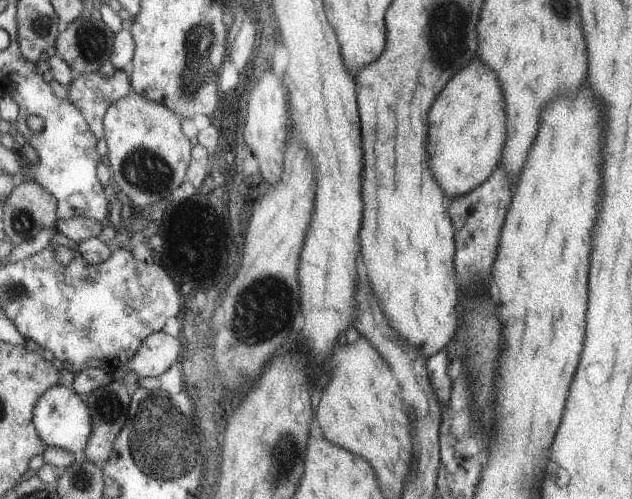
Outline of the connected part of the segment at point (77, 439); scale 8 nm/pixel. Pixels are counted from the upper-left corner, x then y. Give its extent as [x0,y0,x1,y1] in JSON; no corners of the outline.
[33,384,93,456]

